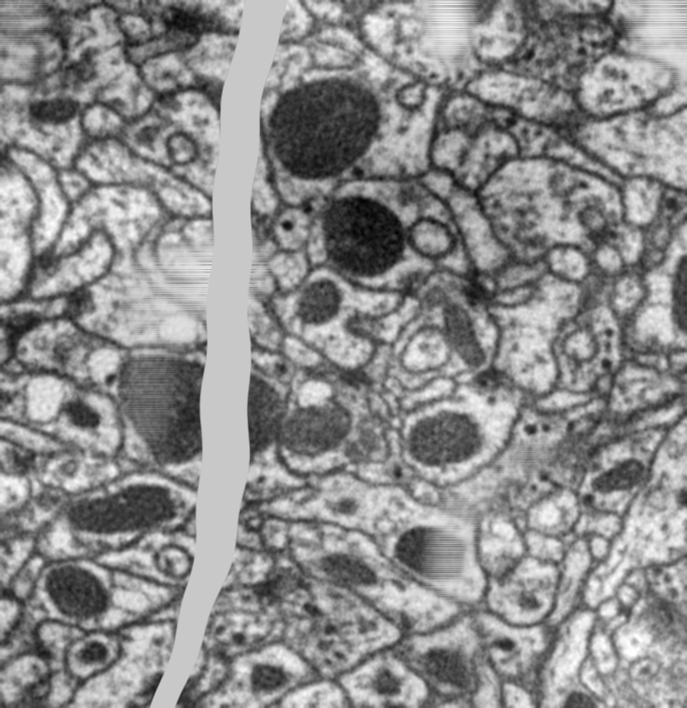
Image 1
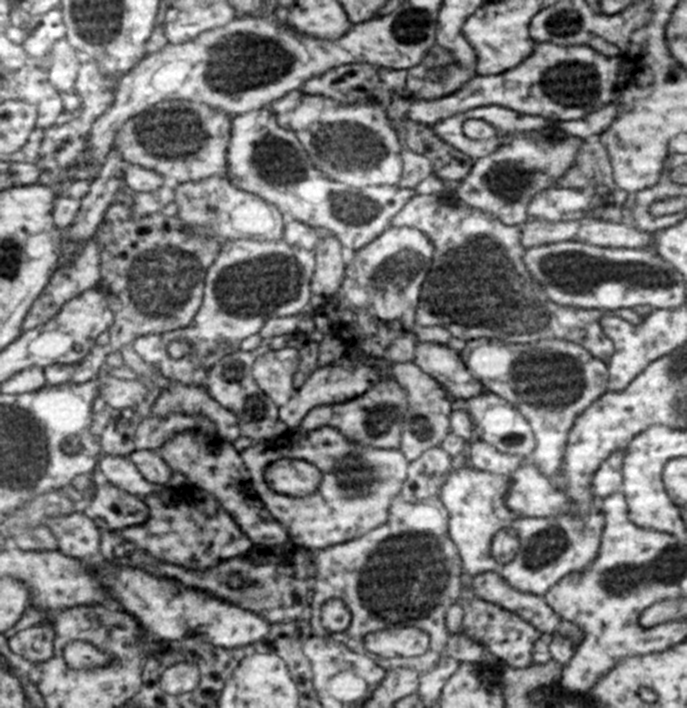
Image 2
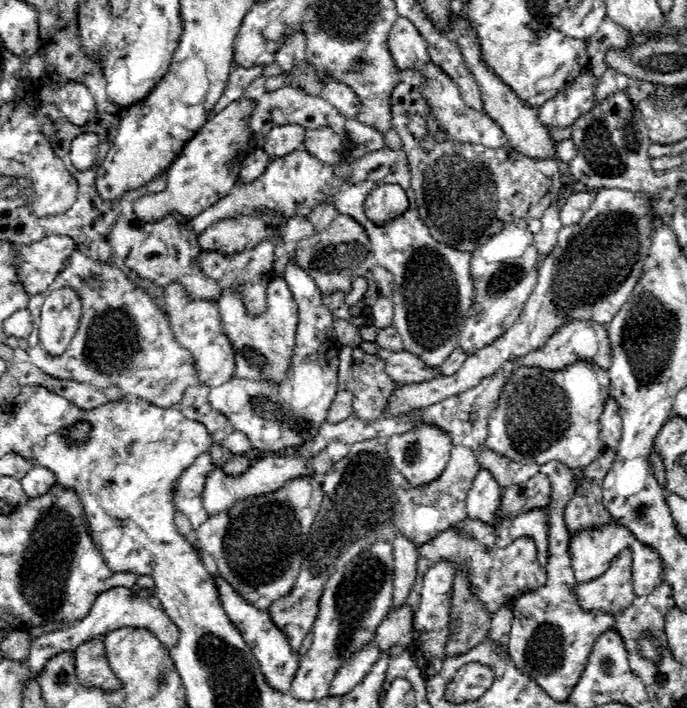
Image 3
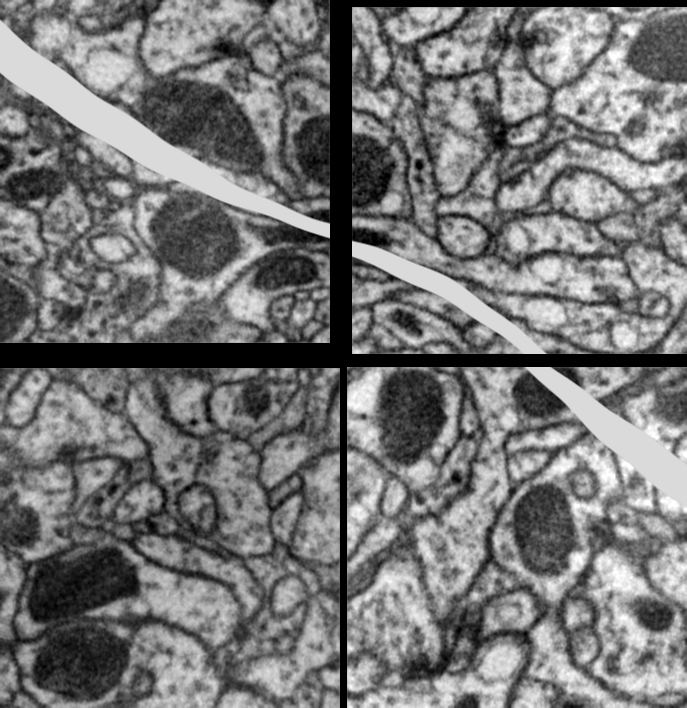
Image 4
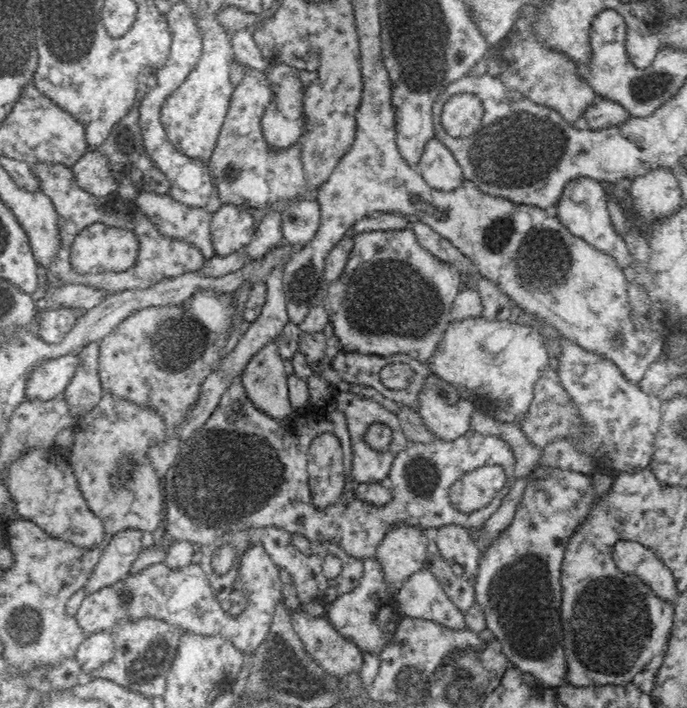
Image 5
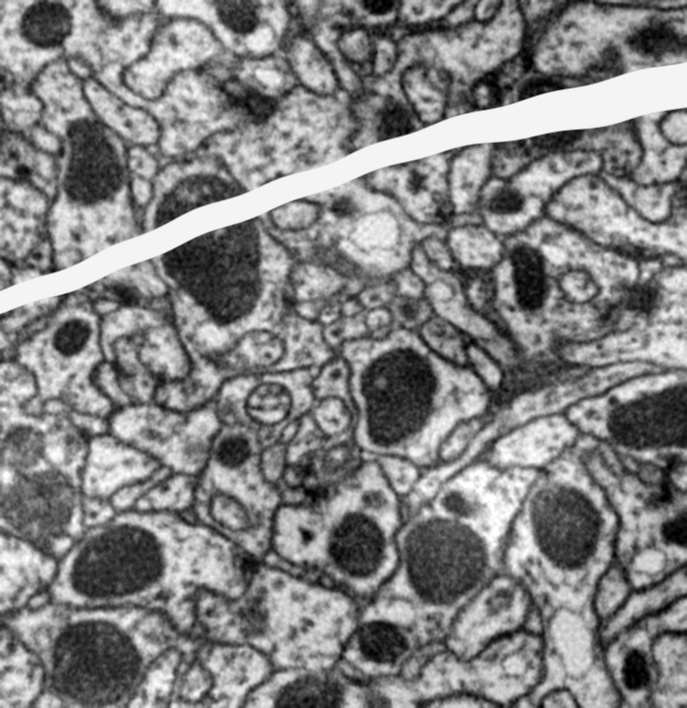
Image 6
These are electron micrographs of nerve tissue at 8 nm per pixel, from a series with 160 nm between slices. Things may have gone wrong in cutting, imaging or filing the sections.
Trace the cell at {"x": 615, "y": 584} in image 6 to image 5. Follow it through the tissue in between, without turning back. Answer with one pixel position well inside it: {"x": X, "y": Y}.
{"x": 604, "y": 113}

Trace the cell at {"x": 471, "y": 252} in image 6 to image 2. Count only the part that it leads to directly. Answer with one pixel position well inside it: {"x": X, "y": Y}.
{"x": 380, "y": 296}

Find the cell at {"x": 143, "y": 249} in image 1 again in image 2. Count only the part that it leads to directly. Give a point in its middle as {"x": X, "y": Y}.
{"x": 445, "y": 364}

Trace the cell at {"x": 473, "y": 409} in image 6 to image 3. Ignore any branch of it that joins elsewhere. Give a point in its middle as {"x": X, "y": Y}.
{"x": 273, "y": 416}

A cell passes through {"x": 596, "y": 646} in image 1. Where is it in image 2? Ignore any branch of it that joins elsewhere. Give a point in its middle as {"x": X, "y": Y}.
{"x": 63, "y": 73}

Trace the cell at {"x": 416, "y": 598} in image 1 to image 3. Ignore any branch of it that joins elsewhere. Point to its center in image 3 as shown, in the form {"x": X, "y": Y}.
{"x": 540, "y": 416}

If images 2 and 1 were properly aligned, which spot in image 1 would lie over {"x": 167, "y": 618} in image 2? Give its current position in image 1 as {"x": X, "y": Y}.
{"x": 571, "y": 114}

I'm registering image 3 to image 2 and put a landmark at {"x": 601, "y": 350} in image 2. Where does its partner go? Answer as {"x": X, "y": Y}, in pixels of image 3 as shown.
{"x": 276, "y": 603}

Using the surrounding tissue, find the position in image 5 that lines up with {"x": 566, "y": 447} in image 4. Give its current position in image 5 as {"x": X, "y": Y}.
{"x": 426, "y": 132}

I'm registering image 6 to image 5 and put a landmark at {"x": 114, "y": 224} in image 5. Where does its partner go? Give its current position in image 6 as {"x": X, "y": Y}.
{"x": 455, "y": 103}

